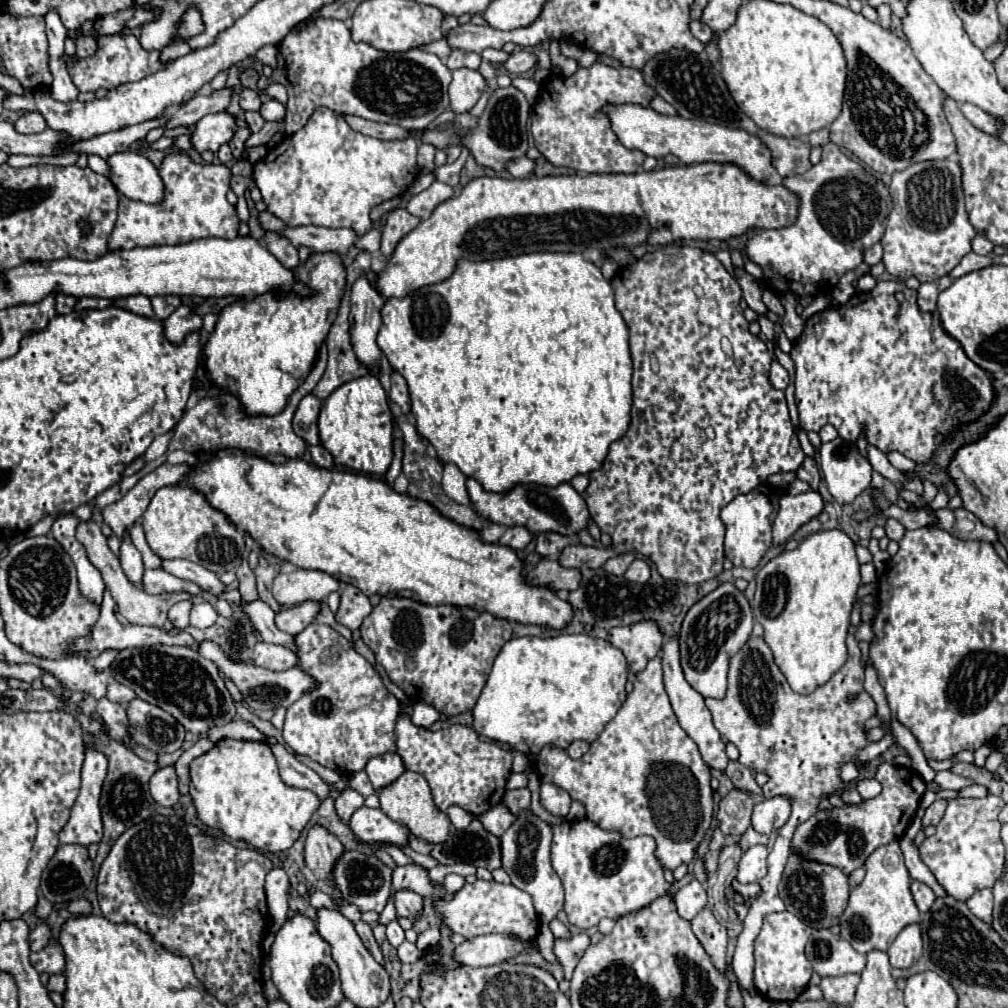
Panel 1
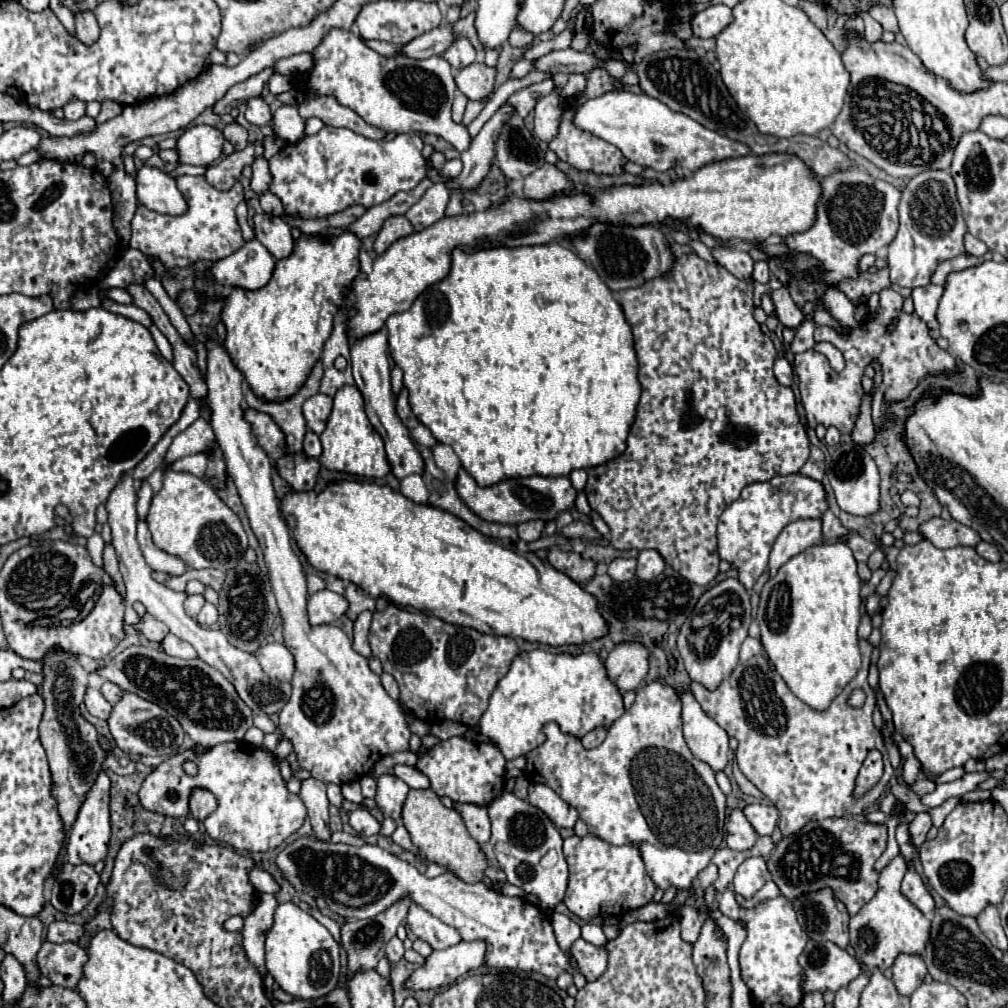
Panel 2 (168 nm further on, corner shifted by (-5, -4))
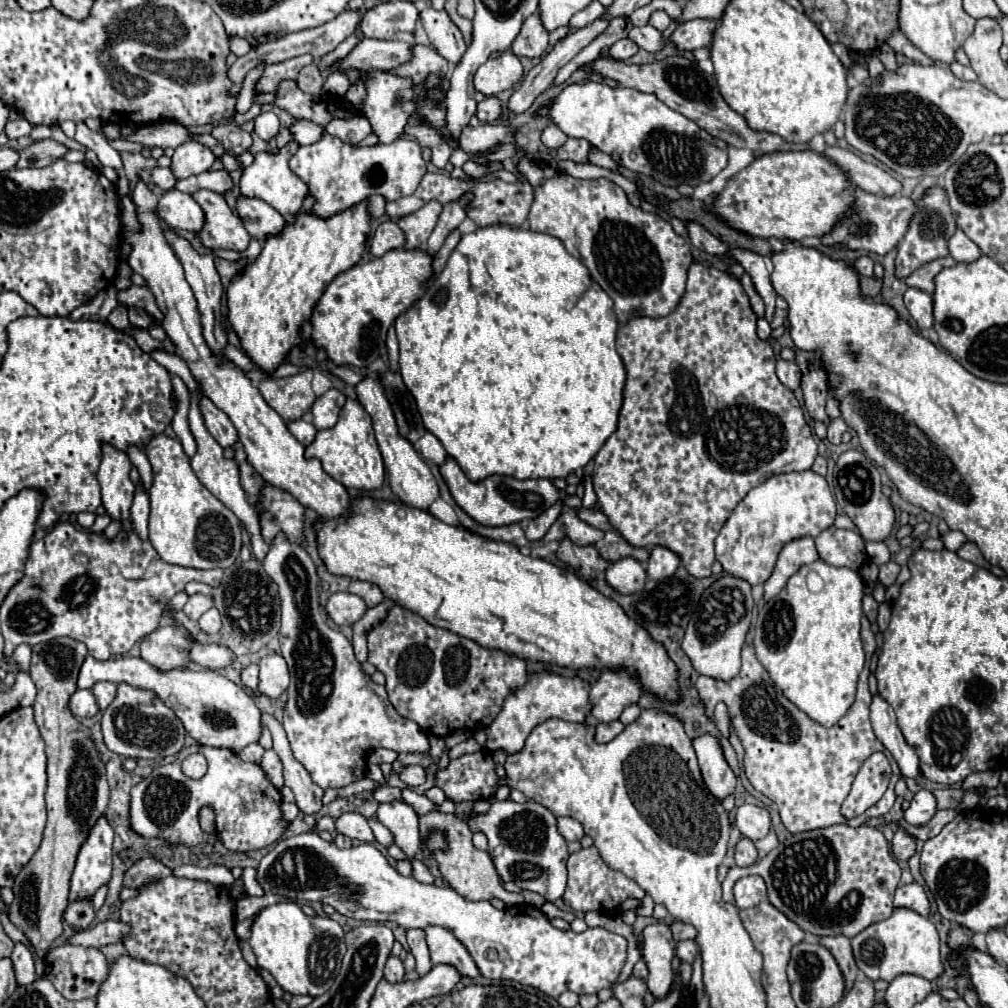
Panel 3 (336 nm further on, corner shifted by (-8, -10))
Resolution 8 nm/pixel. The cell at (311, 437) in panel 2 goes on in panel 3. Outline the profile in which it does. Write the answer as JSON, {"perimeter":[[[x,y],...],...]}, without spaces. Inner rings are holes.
{"perimeter":[[[303,419],[289,423],[289,431],[291,431],[293,437],[295,437],[299,443],[303,443],[305,447],[311,445],[311,443],[315,441],[315,435],[317,435],[317,429],[315,429],[311,423],[303,421]]]}

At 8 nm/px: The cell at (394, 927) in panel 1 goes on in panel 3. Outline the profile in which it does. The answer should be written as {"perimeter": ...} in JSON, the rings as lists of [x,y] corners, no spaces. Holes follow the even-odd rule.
{"perimeter":[[[389,957],[387,965],[385,965],[385,979],[389,983],[397,983],[397,981],[403,981],[403,975],[405,975],[405,969],[403,969],[403,961],[399,957]]]}

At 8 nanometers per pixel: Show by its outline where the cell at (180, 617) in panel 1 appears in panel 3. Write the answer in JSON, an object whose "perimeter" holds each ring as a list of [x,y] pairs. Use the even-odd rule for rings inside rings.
{"perimeter":[[[191,595],[189,597],[189,601],[187,601],[187,605],[183,607],[183,611],[185,611],[185,615],[189,617],[189,619],[199,619],[207,609],[211,609],[213,607],[213,599],[211,597],[205,597],[205,595]]]}

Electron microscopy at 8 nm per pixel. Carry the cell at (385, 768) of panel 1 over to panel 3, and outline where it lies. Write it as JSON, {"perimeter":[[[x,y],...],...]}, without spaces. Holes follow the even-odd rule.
{"perimeter":[[[403,801],[381,803],[377,809],[377,819],[393,833],[395,845],[401,847],[409,857],[421,849],[417,813]]]}

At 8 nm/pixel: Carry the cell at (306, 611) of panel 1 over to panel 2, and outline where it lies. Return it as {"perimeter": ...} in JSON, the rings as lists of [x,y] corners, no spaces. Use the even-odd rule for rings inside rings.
{"perimeter":[[[322,589],[314,593],[308,601],[308,615],[312,625],[322,625],[322,623],[336,623],[340,615],[340,605],[342,605],[342,615],[348,611],[348,601],[344,595],[338,595],[334,591]]]}

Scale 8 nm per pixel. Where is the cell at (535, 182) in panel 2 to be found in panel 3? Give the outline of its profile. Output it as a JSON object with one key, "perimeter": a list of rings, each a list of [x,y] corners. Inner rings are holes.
{"perimeter":[[[557,173],[543,185],[535,187],[533,205],[529,211],[531,229],[557,237],[565,249],[577,257],[601,285],[601,289],[613,299],[615,315],[625,323],[633,313],[649,317],[669,315],[685,291],[687,267],[693,261],[687,239],[675,235],[673,227],[659,215],[633,207],[625,191],[609,179],[575,179],[567,173]]]}

